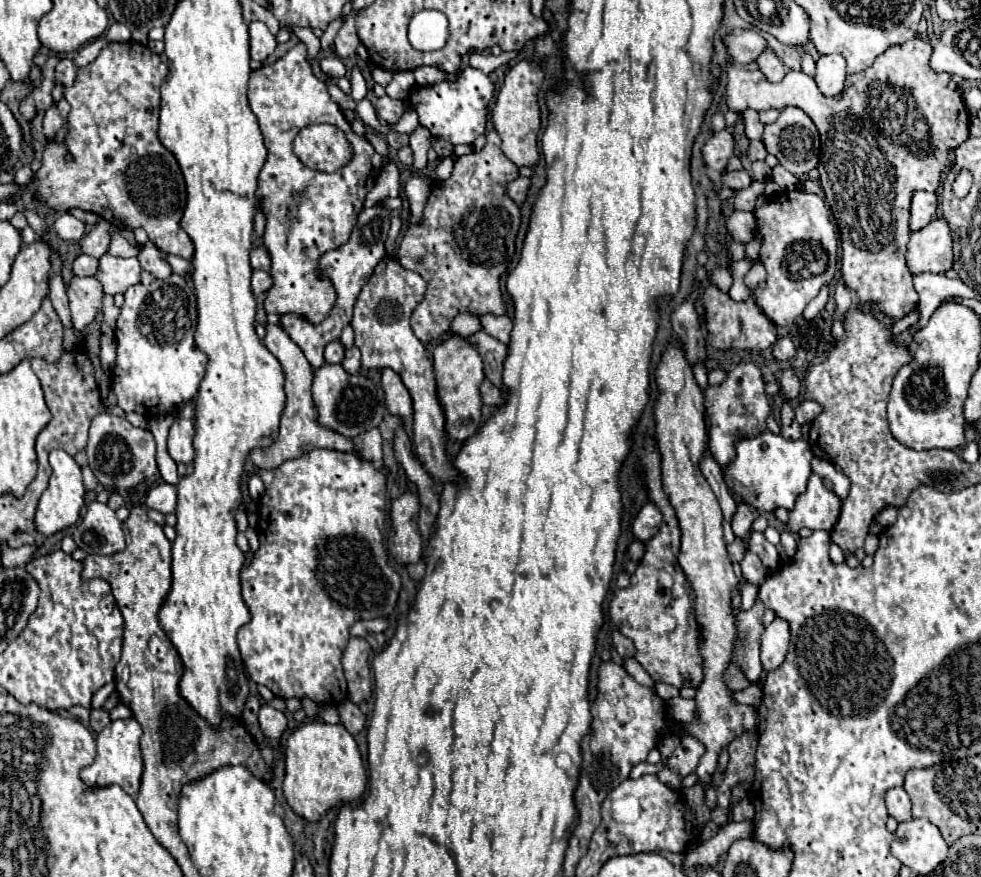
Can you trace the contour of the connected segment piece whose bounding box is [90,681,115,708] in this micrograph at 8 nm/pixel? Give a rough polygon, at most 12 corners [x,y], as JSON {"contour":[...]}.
{"contour":[[115,681],[93,695],[90,708],[99,708],[115,690]]}

